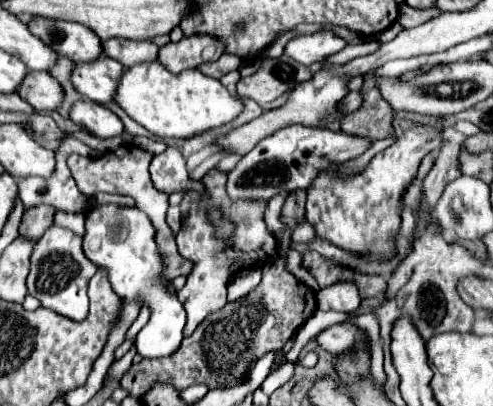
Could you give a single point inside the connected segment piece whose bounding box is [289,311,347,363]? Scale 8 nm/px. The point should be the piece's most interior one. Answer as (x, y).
(321, 320)

